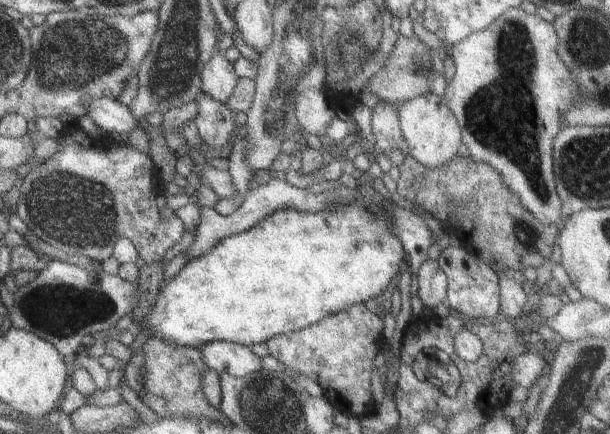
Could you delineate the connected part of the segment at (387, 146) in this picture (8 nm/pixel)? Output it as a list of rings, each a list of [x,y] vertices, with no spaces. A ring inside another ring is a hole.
[[[381,101],[376,104],[373,108],[371,129],[376,138],[376,154],[389,154],[406,146],[392,102]]]

